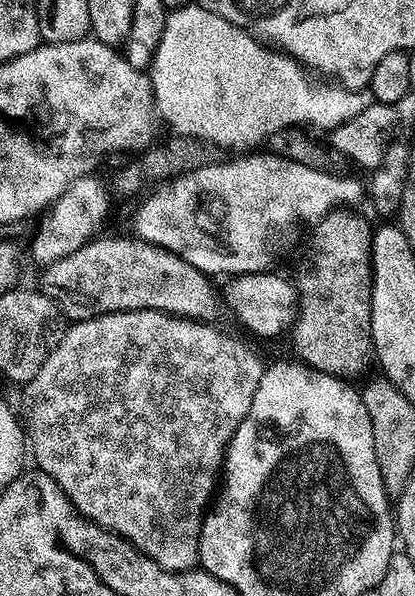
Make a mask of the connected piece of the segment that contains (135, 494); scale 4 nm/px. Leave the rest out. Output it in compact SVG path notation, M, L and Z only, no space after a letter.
M137 309L100 315L90 321L73 322L62 334L52 355L48 355L44 367L40 367L34 378L21 386L20 417L24 422L29 456L37 468L56 479L64 495L68 495L70 502L90 521L119 537L125 537L160 567L173 573L185 573L198 565L202 519L215 496L216 486L224 469L226 448L230 446L236 427L240 427L240 423L248 415L248 407L252 407L252 395L256 395L256 387L260 387L263 368L264 361L240 338L217 329L214 323L195 321L193 317L178 317L175 313L155 309Z

